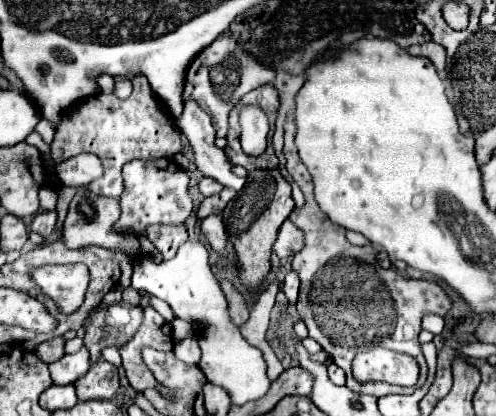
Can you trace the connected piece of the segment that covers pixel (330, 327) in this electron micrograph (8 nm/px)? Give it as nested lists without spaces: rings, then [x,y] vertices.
[[[287,116],[285,122],[285,146],[283,146],[283,156],[285,156],[285,168],[291,174],[291,178],[295,180],[295,184],[301,188],[301,192],[305,194],[305,206],[303,208],[295,208],[289,216],[289,220],[303,230],[305,234],[305,242],[303,242],[303,250],[299,254],[295,254],[293,258],[293,270],[299,274],[301,278],[301,290],[299,290],[299,300],[297,300],[297,312],[301,316],[301,320],[305,322],[309,336],[313,340],[317,340],[321,344],[321,348],[331,356],[331,360],[345,370],[347,374],[347,386],[353,392],[359,394],[373,394],[373,396],[387,396],[387,394],[413,394],[415,388],[403,388],[403,386],[393,386],[393,384],[385,384],[385,382],[357,382],[353,378],[351,372],[351,360],[357,354],[359,346],[369,346],[369,344],[381,344],[387,346],[391,350],[397,352],[407,352],[409,356],[413,356],[419,362],[419,388],[425,384],[427,380],[427,362],[421,354],[421,346],[419,346],[419,332],[421,332],[421,318],[425,314],[441,314],[445,316],[451,310],[451,300],[445,296],[445,292],[441,290],[441,286],[437,282],[429,282],[429,280],[407,280],[403,276],[399,276],[395,270],[383,270],[381,266],[377,266],[375,262],[375,250],[371,246],[353,246],[347,242],[345,238],[345,228],[333,224],[319,208],[319,204],[313,198],[313,184],[311,184],[311,174],[305,168],[305,164],[301,162],[297,148],[295,148],[295,118]]]

